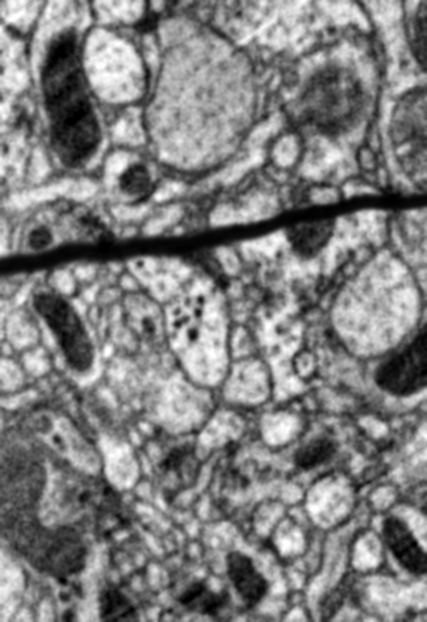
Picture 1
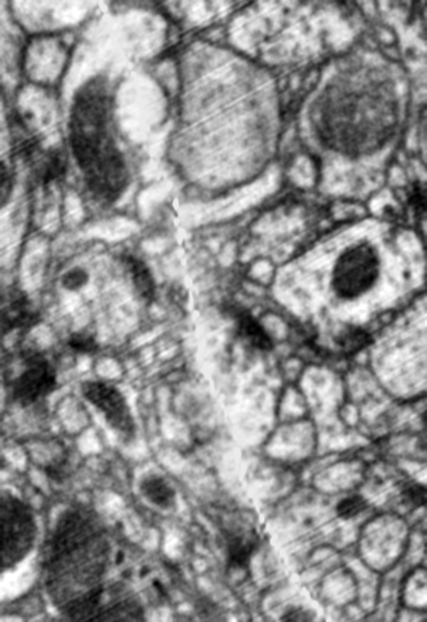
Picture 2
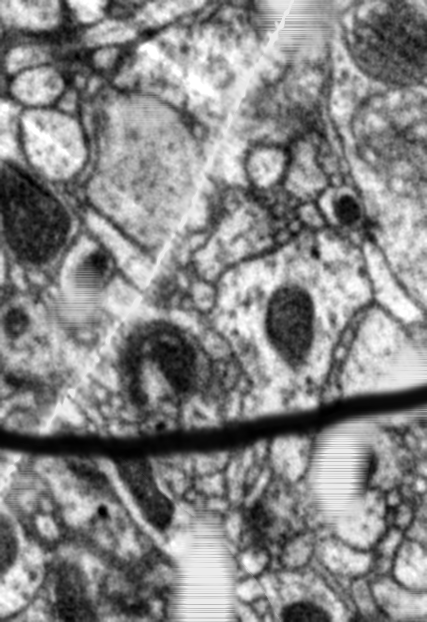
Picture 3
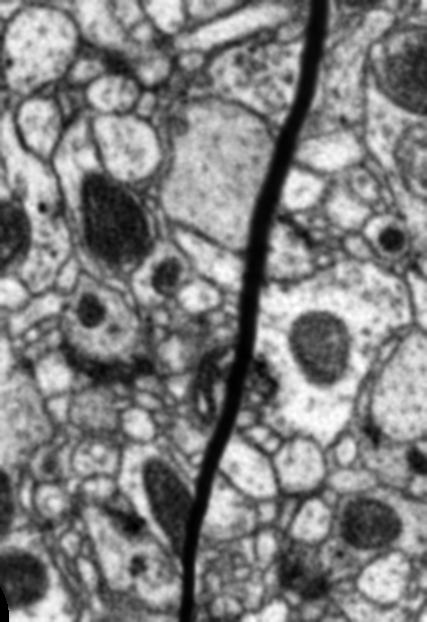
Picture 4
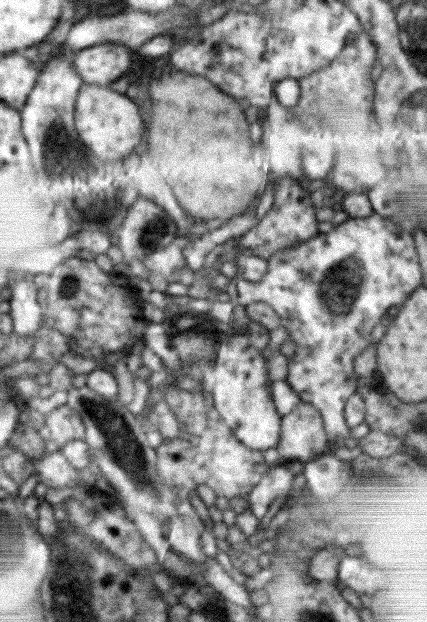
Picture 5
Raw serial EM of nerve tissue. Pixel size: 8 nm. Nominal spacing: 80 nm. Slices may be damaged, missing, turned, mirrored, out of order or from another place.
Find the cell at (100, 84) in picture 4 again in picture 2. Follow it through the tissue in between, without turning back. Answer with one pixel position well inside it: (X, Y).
(139, 31)

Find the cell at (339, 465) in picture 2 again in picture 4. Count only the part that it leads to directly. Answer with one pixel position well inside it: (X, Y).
(313, 523)

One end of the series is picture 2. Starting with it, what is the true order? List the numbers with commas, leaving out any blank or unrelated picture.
2, 1, 5, 3, 4

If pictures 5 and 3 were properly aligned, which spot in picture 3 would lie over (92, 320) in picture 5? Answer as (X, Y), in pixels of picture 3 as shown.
(42, 359)

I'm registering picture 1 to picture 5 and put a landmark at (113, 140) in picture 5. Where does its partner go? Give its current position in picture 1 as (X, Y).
(114, 86)

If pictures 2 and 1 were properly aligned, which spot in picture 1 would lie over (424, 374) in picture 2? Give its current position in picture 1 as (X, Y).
(382, 330)

